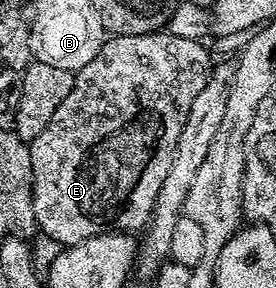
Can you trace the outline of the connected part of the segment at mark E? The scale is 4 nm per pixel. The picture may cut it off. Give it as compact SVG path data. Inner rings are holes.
M169 32L141 34L140 36L119 34L107 37L106 41L102 43L100 52L96 56L92 56L92 60L88 64L84 64L84 68L76 71L72 92L68 92L68 96L60 103L60 108L56 108L56 112L52 116L52 120L48 120L44 132L40 132L40 136L36 136L33 142L29 143L30 155L32 156L32 180L34 181L33 221L38 222L39 228L52 241L59 242L57 244L59 247L75 246L101 234L142 232L147 229L153 216L157 193L160 192L161 185L168 178L169 169L172 168L174 153L177 152L177 141L184 128L185 120L188 119L192 100L199 95L210 76L212 61L210 62L210 54L201 46L202 44L199 39L176 36Z

